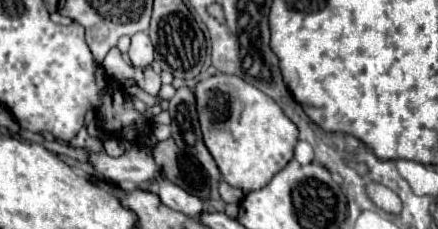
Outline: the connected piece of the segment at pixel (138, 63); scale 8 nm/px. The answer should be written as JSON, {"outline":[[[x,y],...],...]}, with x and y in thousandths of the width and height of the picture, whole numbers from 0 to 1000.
{"outline":[[[311,144],[301,153],[301,188],[297,188],[297,214],[292,214],[292,249],[301,266],[301,284],[311,301],[333,301],[347,284],[347,231],[352,231],[352,205],[338,170],[333,144]]]}

